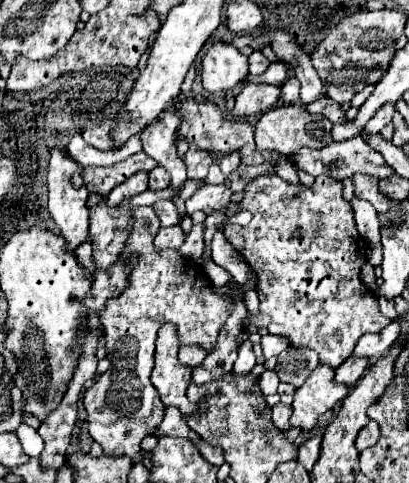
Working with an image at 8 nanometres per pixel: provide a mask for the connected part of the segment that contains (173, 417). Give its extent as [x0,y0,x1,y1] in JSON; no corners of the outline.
[153,407,199,443]

